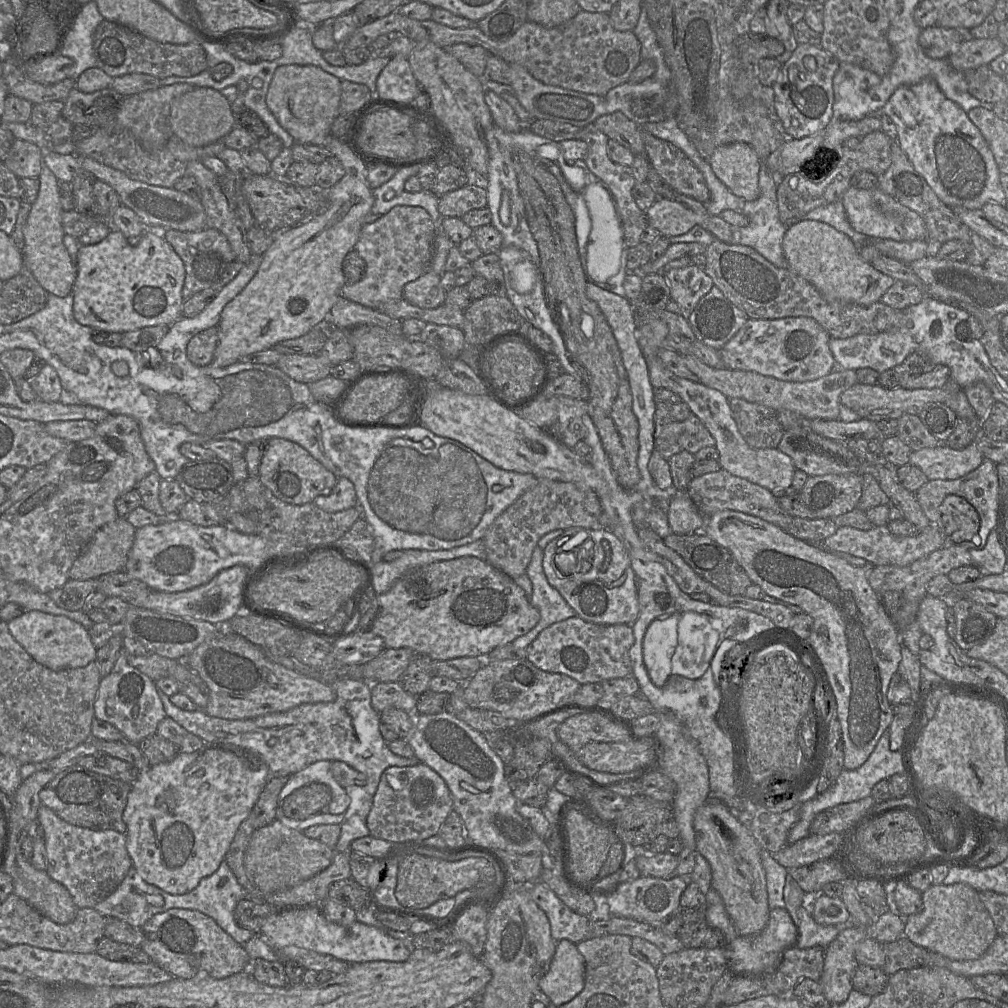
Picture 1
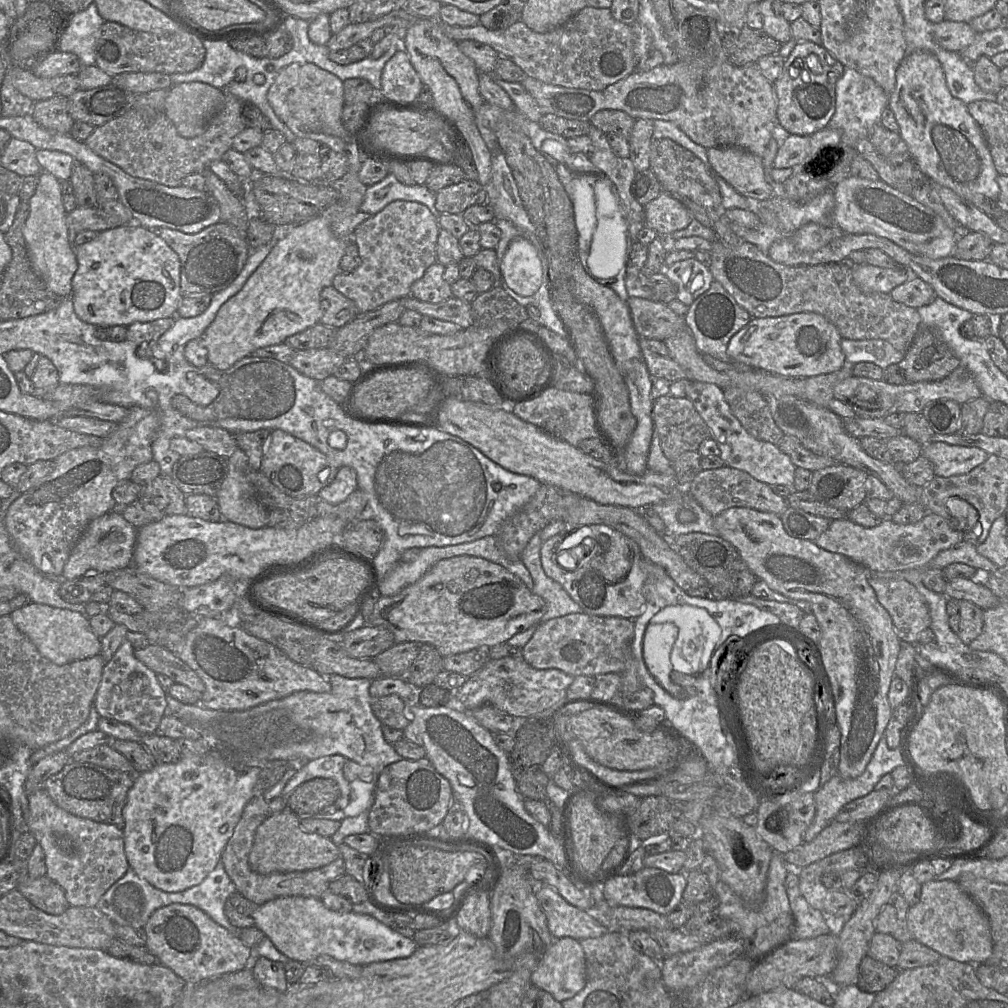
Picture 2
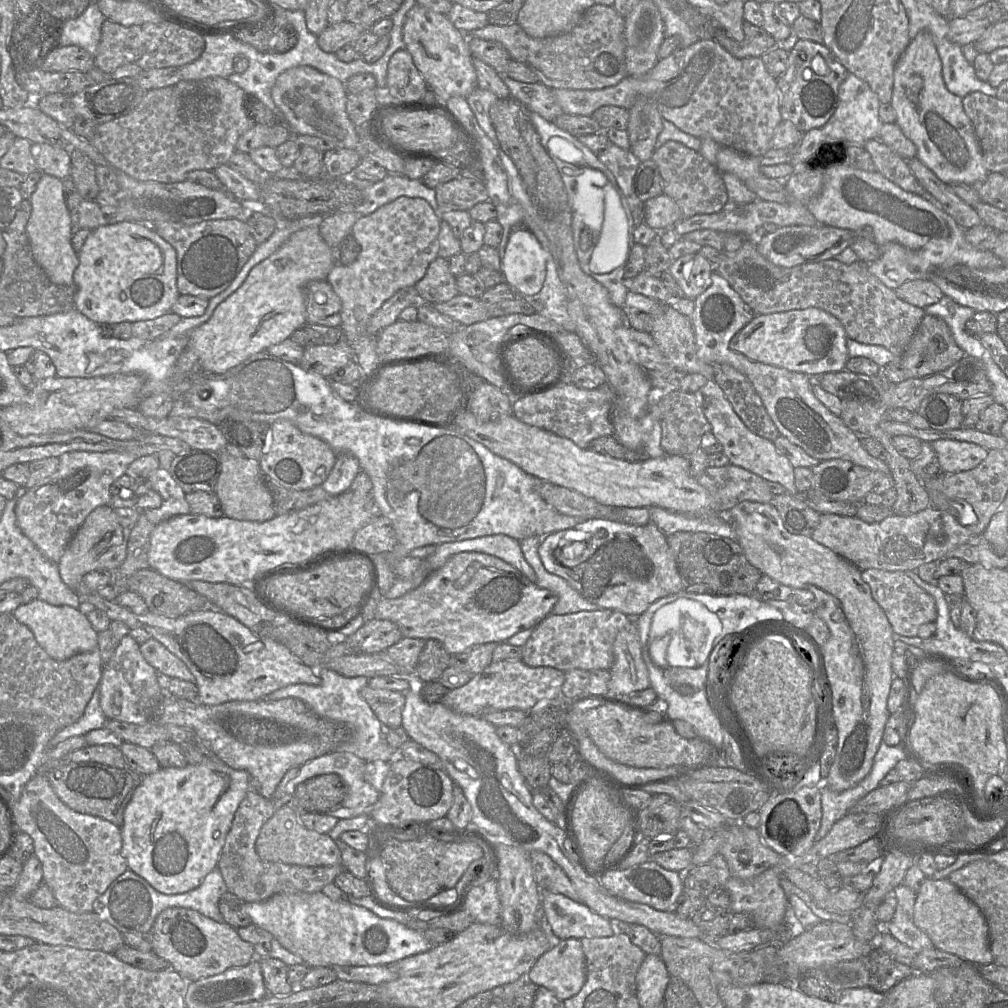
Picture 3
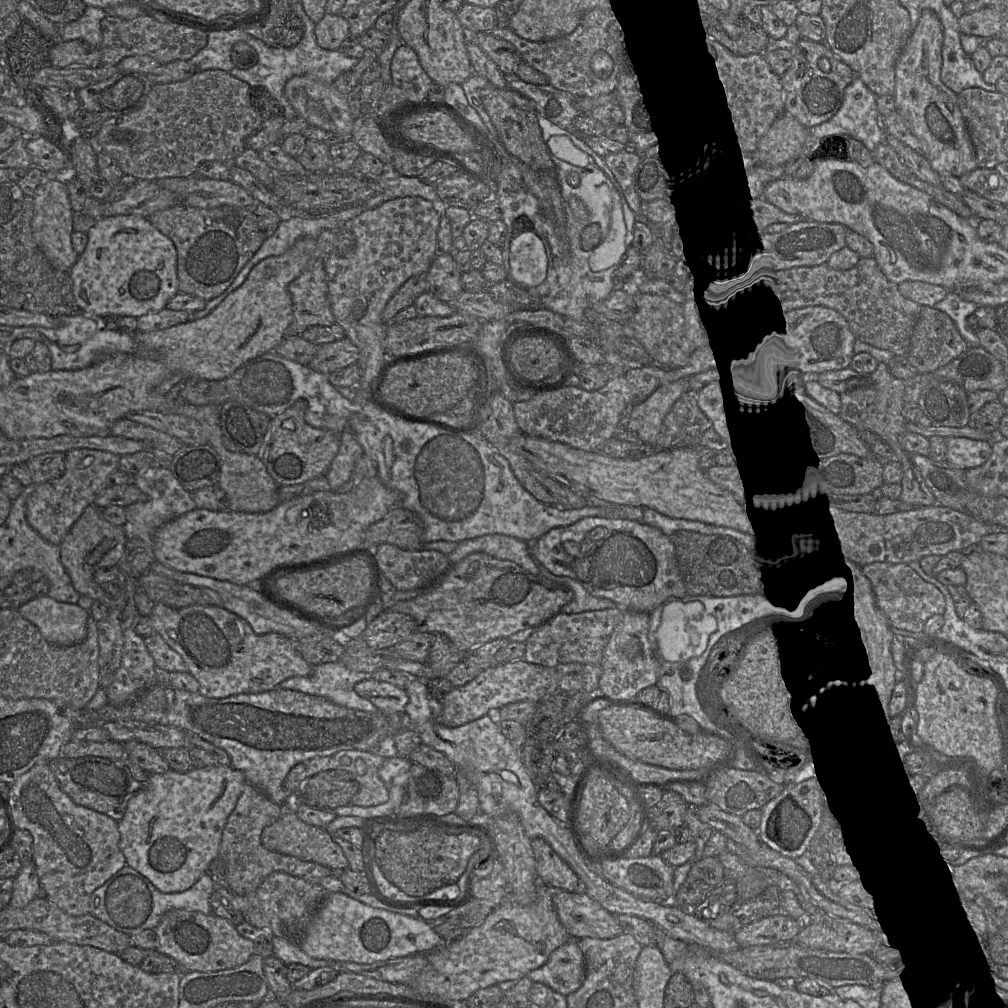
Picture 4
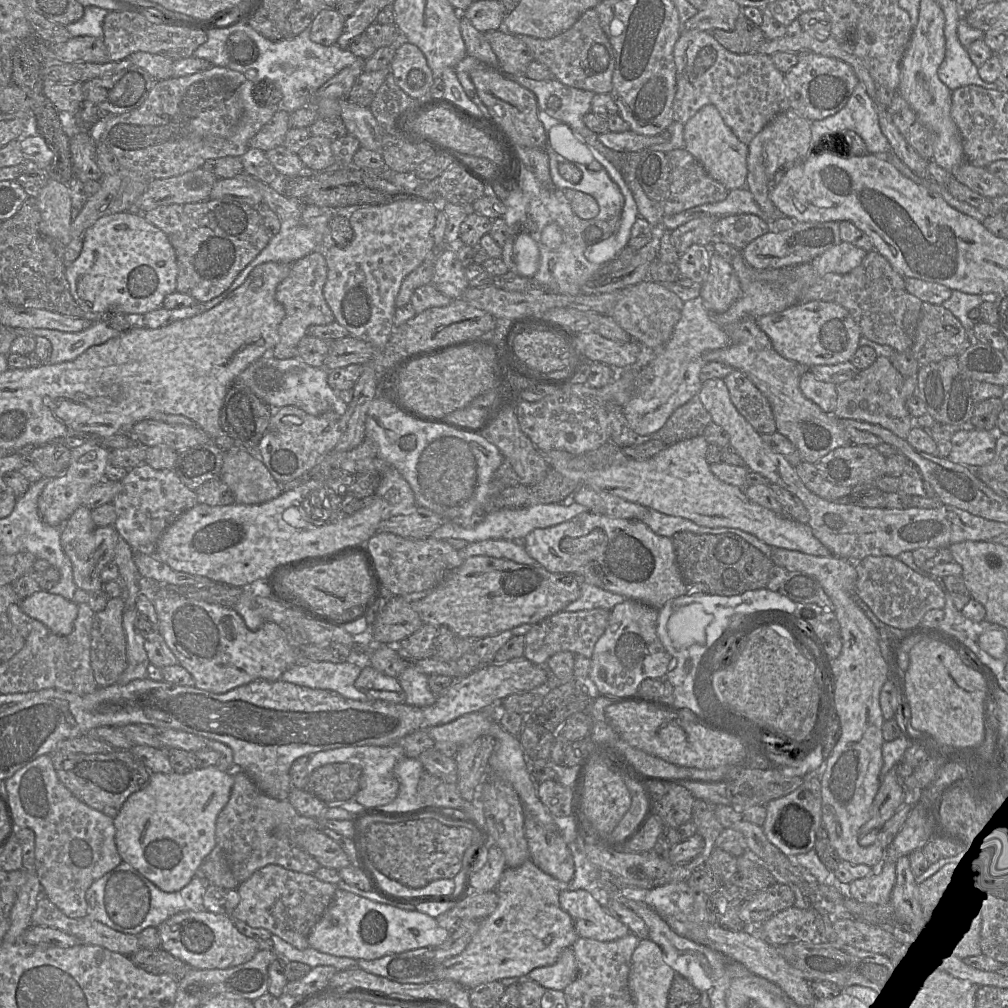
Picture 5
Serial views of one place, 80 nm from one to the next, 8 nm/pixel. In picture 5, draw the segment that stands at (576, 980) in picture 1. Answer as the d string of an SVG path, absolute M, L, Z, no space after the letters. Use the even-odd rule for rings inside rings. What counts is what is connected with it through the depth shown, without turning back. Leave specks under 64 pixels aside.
M569 947L561 953L554 964L533 969L528 973L528 978L543 987L564 991L577 975L577 961L572 947Z

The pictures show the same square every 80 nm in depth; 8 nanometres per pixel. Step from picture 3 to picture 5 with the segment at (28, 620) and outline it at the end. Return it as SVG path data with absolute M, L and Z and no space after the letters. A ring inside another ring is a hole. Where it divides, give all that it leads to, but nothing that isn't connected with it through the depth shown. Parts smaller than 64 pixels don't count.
M39 591L22 600L21 610L57 635L69 635L78 615L78 605L49 591Z

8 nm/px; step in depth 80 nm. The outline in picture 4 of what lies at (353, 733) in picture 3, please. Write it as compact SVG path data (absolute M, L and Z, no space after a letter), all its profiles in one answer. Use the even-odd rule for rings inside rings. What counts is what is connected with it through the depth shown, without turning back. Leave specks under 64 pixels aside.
M322 663L312 667L308 676L295 676L279 683L274 689L290 689L309 695L320 696L350 709L377 712L377 708L366 698L357 694L354 686L371 674L354 671L342 663Z

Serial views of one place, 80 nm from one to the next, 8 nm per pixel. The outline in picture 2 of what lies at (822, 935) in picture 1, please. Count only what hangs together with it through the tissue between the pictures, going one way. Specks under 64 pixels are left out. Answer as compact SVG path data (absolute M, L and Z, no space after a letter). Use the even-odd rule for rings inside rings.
M797 897L793 916L796 919L795 939L809 939L830 933L822 912L811 907L804 897Z

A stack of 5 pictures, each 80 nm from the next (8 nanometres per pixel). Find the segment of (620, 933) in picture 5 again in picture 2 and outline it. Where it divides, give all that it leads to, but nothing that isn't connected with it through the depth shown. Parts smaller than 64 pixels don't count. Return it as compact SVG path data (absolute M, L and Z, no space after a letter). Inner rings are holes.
M536 884L536 898L545 913L549 932L554 939L570 937L576 940L597 938L606 934L607 928L586 910L569 904L557 891L545 884Z

